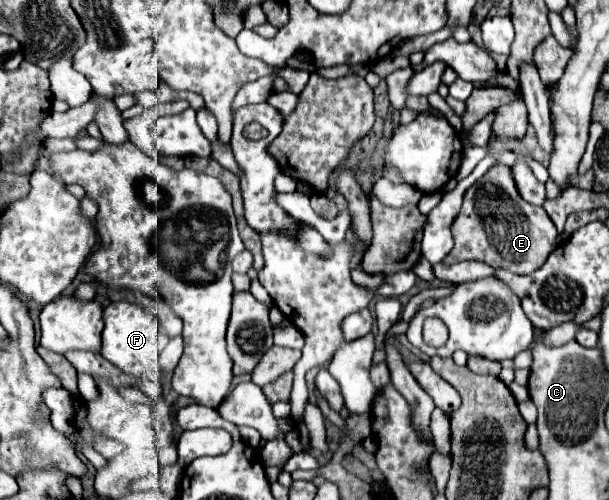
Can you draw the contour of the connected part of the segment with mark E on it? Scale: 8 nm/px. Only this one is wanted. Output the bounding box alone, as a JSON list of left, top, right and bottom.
[444,165,558,275]

